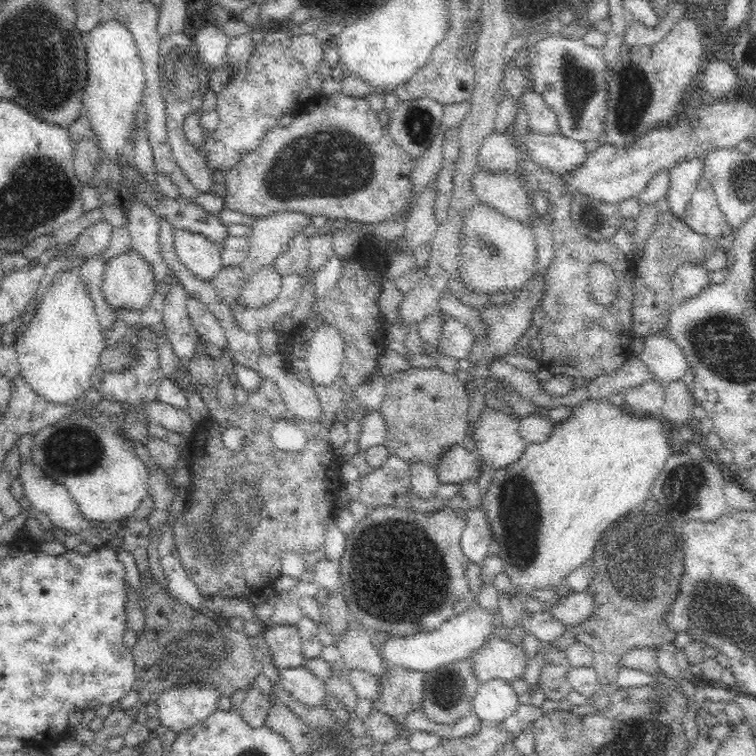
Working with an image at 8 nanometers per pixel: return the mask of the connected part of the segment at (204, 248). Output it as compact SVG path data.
M175 229L173 238L180 263L203 283L212 282L225 268L220 246L207 237Z

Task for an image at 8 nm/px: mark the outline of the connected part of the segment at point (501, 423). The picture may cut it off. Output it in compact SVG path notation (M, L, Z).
M489 407L483 412L480 422L473 430L473 439L477 453L494 470L505 469L516 464L527 447L527 443L520 434L519 421Z

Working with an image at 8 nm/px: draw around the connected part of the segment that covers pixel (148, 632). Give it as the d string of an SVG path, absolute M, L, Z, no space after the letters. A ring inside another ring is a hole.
M151 578L151 581L146 585L146 581L141 579L142 582L142 594L145 602L145 611L143 612L145 618L145 627L141 632L141 635L137 638L136 644L133 649L131 649L131 653L133 654L133 659L135 662L135 673L136 680L134 685L134 690L137 690L140 693L141 702L157 702L160 698L160 695L169 688L180 686L182 684L188 684L188 682L202 682L205 680L206 682L211 682L215 684L220 691L221 696L231 697L235 695L239 690L244 688L249 688L254 684L254 680L262 674L262 663L261 658L264 656L264 649L260 647L259 637L246 637L243 635L243 631L234 631L229 625L229 617L226 617L224 614L215 614L209 613L206 610L202 611L194 611L190 609L190 607L186 607L178 601L175 601L172 597L170 597L169 593L162 591L162 588L154 581L154 578Z

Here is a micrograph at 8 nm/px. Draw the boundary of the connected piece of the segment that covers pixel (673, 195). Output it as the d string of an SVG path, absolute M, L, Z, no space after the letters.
M698 157L684 158L678 161L674 168L670 168L668 174L668 190L664 196L668 203L668 211L676 219L683 221L691 196L698 189L699 181L703 178L702 161Z

